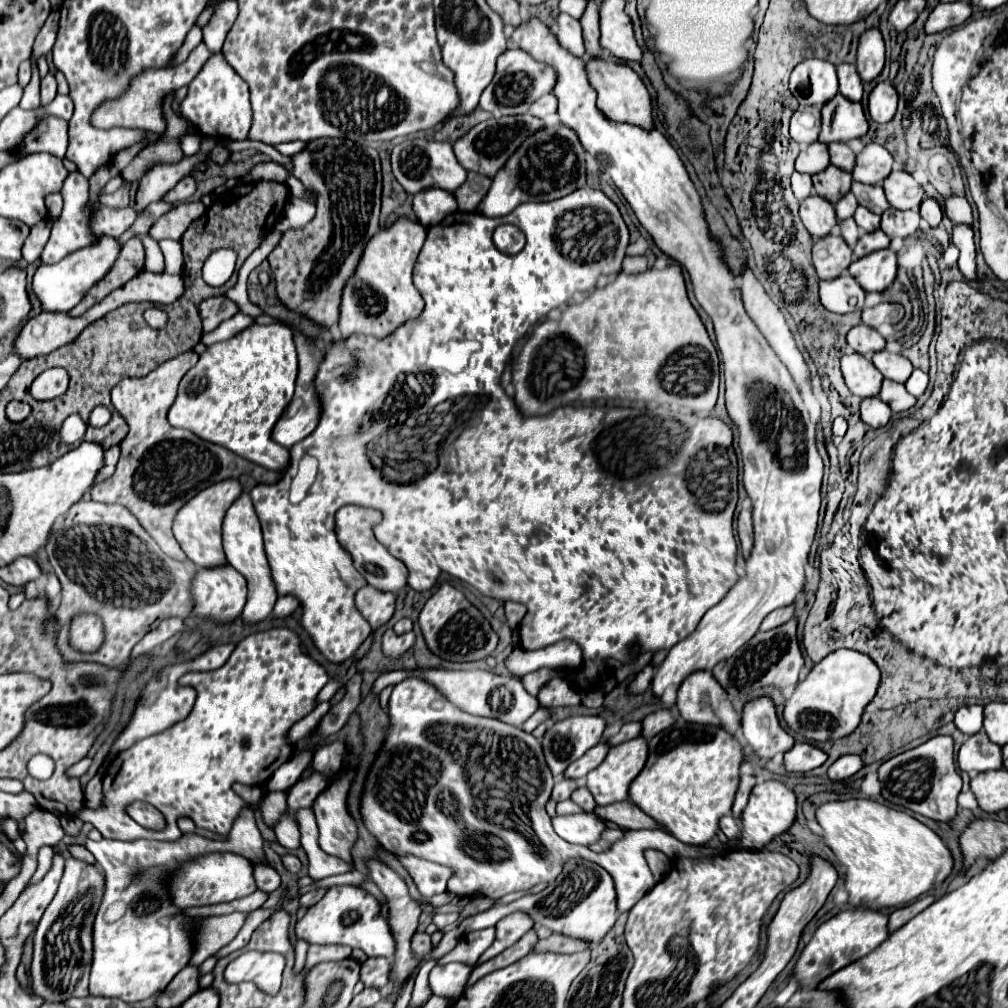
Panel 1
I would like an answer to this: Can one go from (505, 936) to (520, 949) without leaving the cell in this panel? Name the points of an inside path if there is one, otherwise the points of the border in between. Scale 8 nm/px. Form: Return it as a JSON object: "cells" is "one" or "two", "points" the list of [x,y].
{"cells":"two","points":[[479,963],[483,964],[495,958],[506,948],[510,948],[510,946],[518,942],[528,930],[535,927]]}

